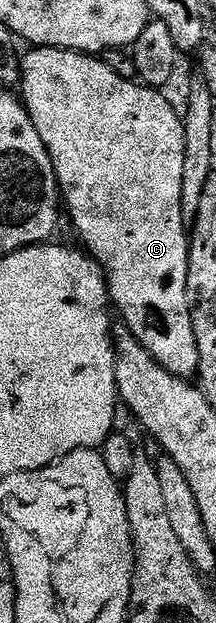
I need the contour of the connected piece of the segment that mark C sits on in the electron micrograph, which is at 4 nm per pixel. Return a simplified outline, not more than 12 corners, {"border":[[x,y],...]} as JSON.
{"border":[[33,47],[20,100],[110,302],[192,378],[185,122]]}

